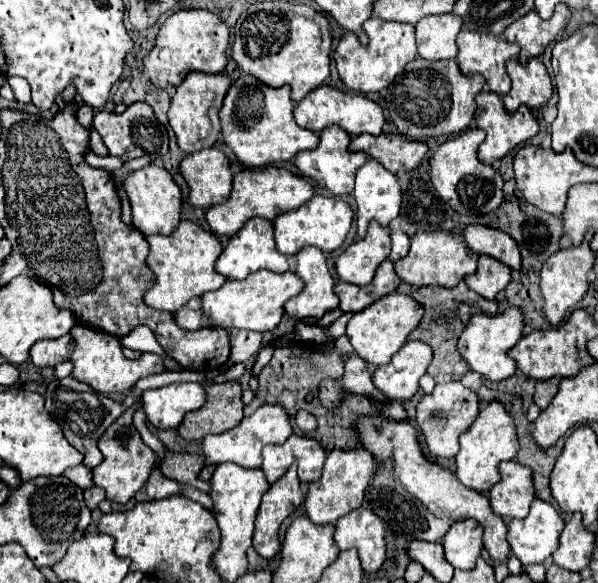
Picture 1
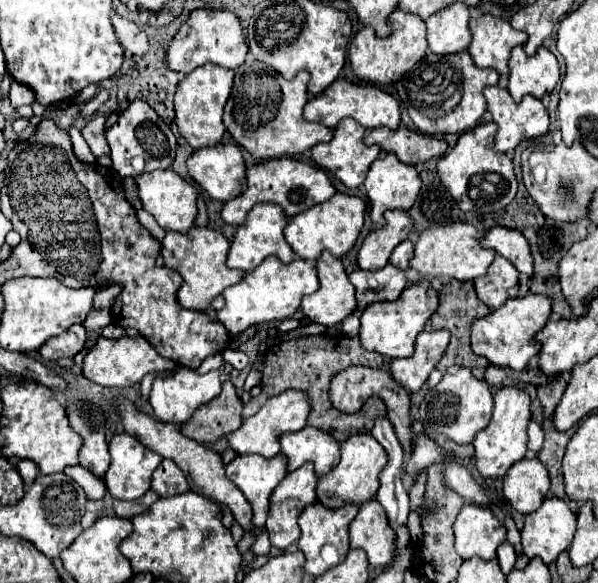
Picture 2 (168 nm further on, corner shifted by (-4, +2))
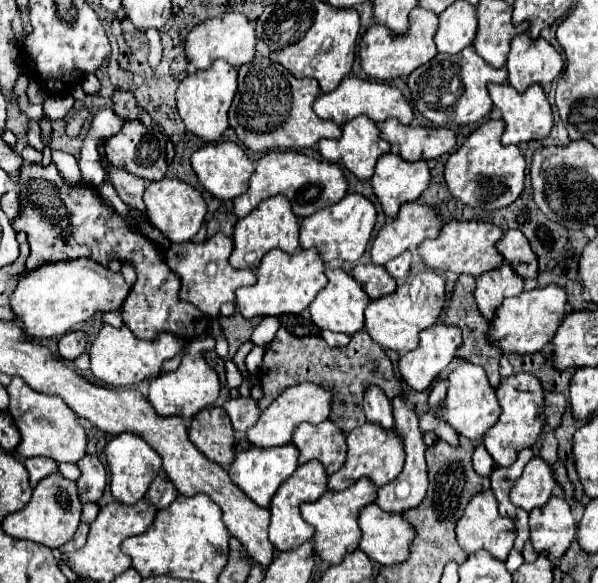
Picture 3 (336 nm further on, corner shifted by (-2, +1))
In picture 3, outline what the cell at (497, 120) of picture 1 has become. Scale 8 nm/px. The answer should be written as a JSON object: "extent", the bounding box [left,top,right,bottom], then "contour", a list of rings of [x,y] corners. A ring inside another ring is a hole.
{"extent":[488,83,554,145],"contour":[[[490,83],[488,93],[490,93],[490,99],[492,99],[494,107],[502,111],[502,119],[506,123],[502,141],[506,145],[518,145],[518,143],[530,141],[530,139],[542,139],[542,137],[546,137],[550,133],[552,123],[554,123],[552,121],[552,109],[550,109],[550,103],[546,99],[546,93],[544,93],[544,89],[540,85],[532,85],[526,93],[518,93],[508,83],[502,83],[502,85]]]}

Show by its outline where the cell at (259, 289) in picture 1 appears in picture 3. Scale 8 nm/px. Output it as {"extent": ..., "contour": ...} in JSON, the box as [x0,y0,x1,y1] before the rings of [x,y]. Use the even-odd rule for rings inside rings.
{"extent":[236,249,326,319],"contour":[[[272,249],[264,255],[260,267],[256,269],[256,277],[258,281],[252,287],[236,289],[236,307],[244,319],[300,313],[314,301],[318,291],[326,287],[324,263],[314,249],[298,249],[292,255],[280,249]]]}

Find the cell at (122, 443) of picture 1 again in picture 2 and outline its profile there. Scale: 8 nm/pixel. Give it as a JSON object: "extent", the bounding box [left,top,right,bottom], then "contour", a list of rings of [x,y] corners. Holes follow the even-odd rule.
{"extent":[104,432,162,500],"contour":[[[122,432],[122,434],[112,436],[110,456],[112,456],[112,462],[110,462],[110,468],[108,468],[106,478],[104,478],[104,484],[110,490],[110,494],[118,500],[138,500],[138,498],[142,498],[150,490],[152,472],[162,462],[160,454],[156,454],[150,448],[146,448],[144,444],[140,444],[134,436]]]}

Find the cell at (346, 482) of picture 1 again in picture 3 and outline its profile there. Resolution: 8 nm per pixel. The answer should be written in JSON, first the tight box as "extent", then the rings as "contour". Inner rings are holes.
{"extent":[328,423,404,491],"contour":[[[364,423],[362,427],[356,427],[354,431],[348,433],[346,437],[348,453],[346,453],[346,463],[328,477],[328,491],[344,491],[352,483],[356,483],[360,477],[370,479],[376,487],[386,485],[398,477],[404,465],[404,447],[402,441],[398,439],[396,431],[384,431],[382,427],[374,423]]]}

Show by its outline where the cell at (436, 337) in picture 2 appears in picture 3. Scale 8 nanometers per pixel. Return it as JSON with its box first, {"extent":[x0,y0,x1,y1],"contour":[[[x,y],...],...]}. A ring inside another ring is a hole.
{"extent":[400,323,462,391],"contour":[[[436,323],[420,333],[420,345],[400,357],[402,379],[416,391],[424,391],[432,385],[436,375],[456,357],[456,349],[462,343],[458,327]]]}

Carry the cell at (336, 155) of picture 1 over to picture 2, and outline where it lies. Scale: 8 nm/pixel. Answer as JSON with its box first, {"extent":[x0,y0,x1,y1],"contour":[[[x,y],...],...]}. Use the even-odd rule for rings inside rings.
{"extent":[312,118,382,188],"contour":[[[352,118],[342,120],[342,122],[336,126],[334,138],[332,138],[330,142],[326,142],[326,144],[316,144],[316,146],[312,148],[312,158],[314,158],[314,162],[316,162],[320,168],[332,172],[336,178],[340,178],[348,188],[360,186],[360,184],[364,182],[364,178],[366,178],[366,172],[368,172],[370,164],[372,164],[372,162],[380,156],[380,152],[382,152],[380,146],[366,146],[366,144],[364,144],[364,132],[366,132],[366,128],[360,126],[356,120],[352,120]]]}

